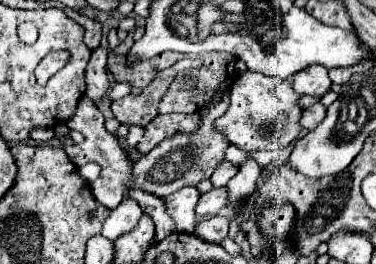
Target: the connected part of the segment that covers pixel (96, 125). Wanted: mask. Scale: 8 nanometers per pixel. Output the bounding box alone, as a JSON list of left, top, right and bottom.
[65,97,135,209]

